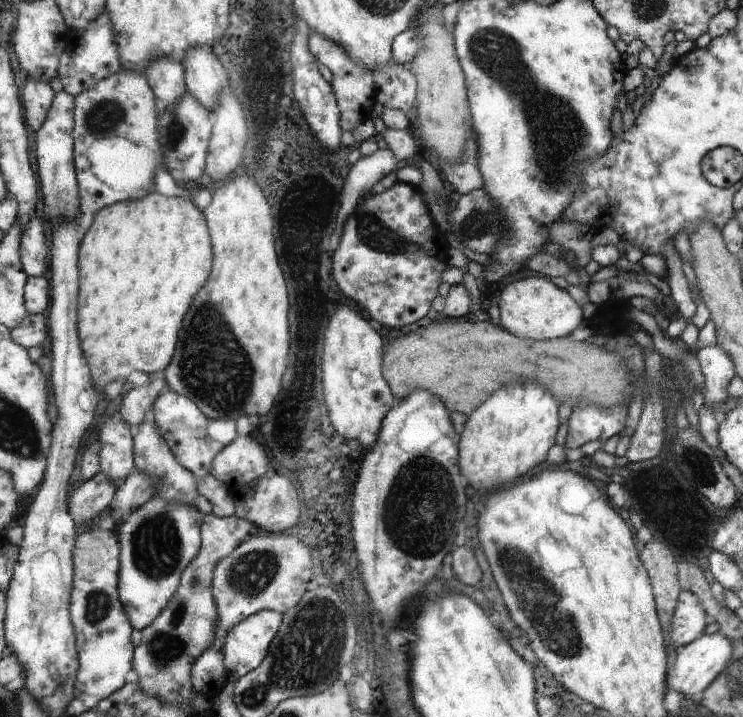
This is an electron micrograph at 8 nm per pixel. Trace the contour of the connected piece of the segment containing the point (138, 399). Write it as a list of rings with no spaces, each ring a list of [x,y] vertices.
[[[154,375],[150,383],[145,386],[130,385],[121,397],[119,417],[127,422],[133,431],[150,417],[152,407],[158,400],[162,388],[167,386],[166,378],[156,377]]]

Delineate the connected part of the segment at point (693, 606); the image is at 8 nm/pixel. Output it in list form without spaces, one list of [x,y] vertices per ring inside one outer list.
[[[682,591],[678,600],[672,628],[668,630],[670,644],[676,649],[702,637],[710,620],[707,610],[692,591]]]

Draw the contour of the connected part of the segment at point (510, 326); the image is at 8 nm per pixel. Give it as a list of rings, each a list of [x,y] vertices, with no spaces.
[[[526,276],[514,280],[494,297],[500,310],[500,316],[495,322],[520,338],[545,341],[558,336],[570,336],[570,332],[582,322],[582,310],[572,300],[572,296],[566,289],[560,290],[558,286],[554,286],[552,280],[544,276]]]

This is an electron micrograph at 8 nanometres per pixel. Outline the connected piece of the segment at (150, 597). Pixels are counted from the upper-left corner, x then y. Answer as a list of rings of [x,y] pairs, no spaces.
[[[154,495],[116,527],[120,545],[119,600],[132,626],[138,630],[152,624],[178,590],[182,572],[198,556],[202,522],[198,508],[182,502],[172,504]]]

